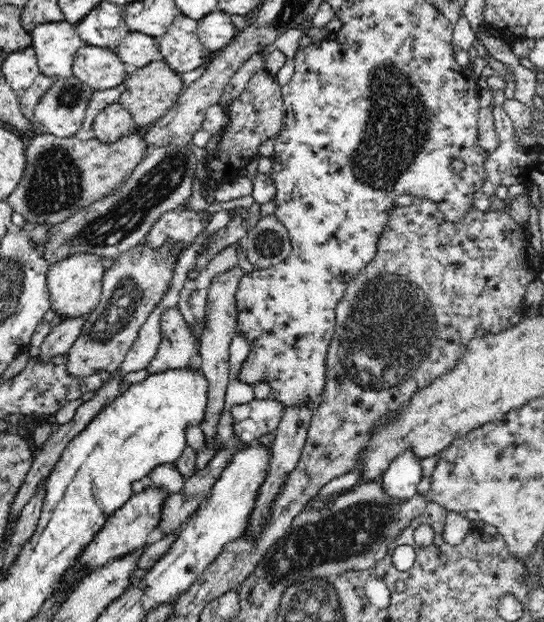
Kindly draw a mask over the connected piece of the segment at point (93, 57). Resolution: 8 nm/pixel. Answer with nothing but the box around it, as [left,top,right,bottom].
[72,45,129,91]

